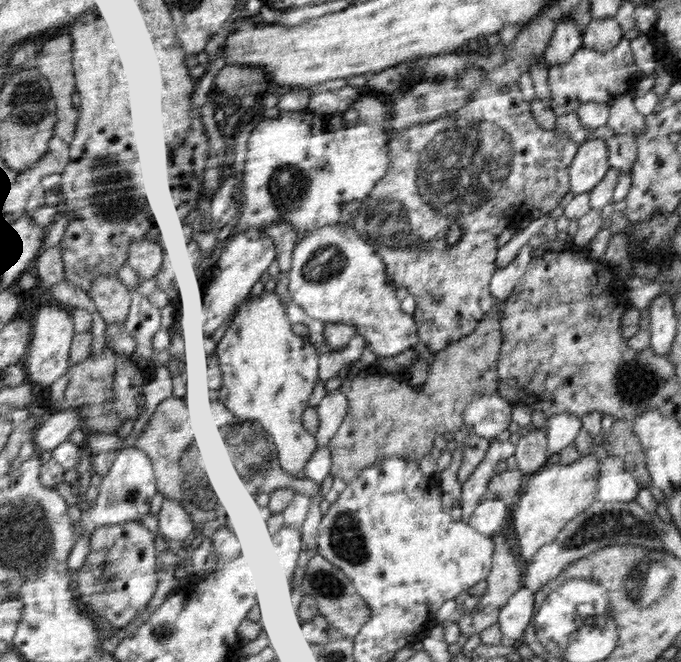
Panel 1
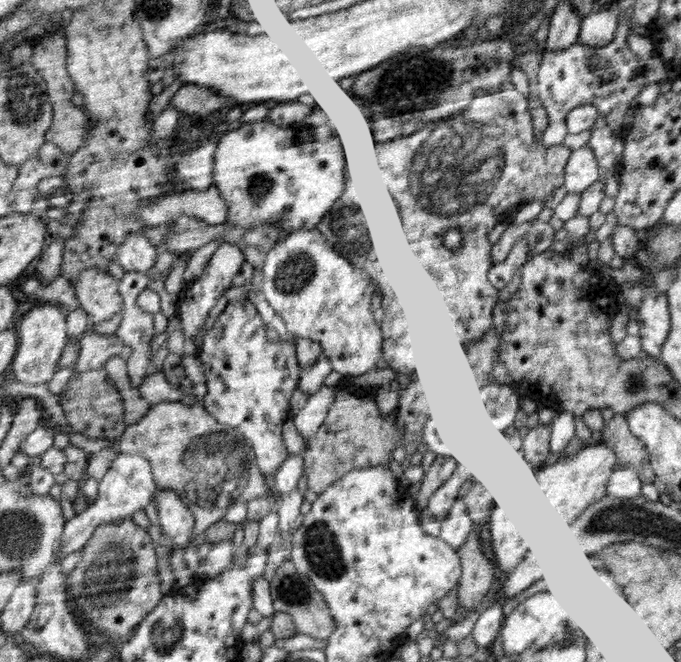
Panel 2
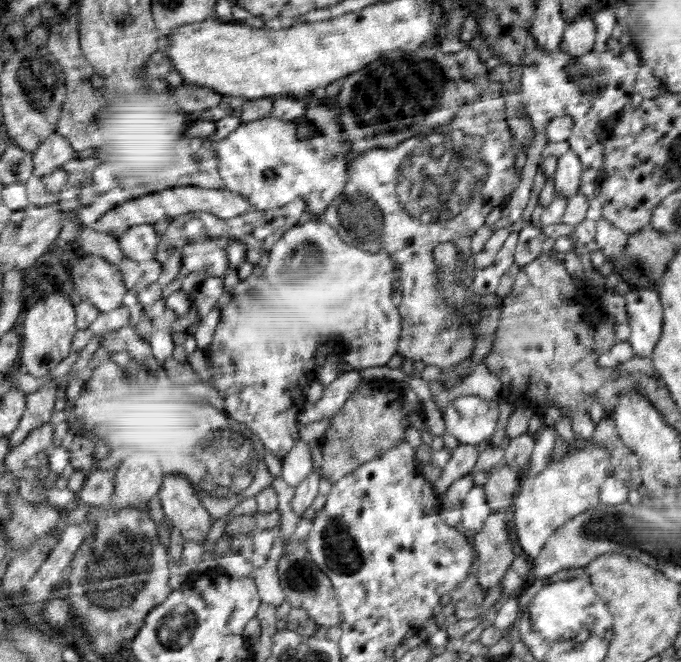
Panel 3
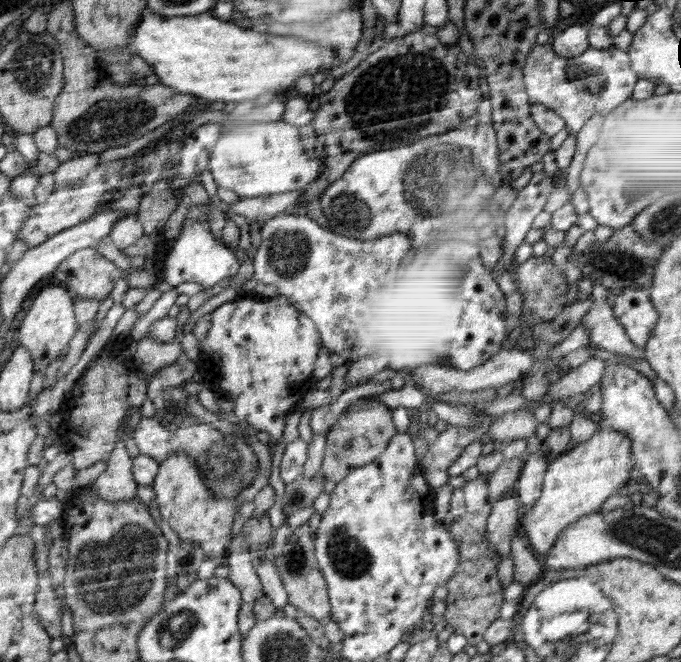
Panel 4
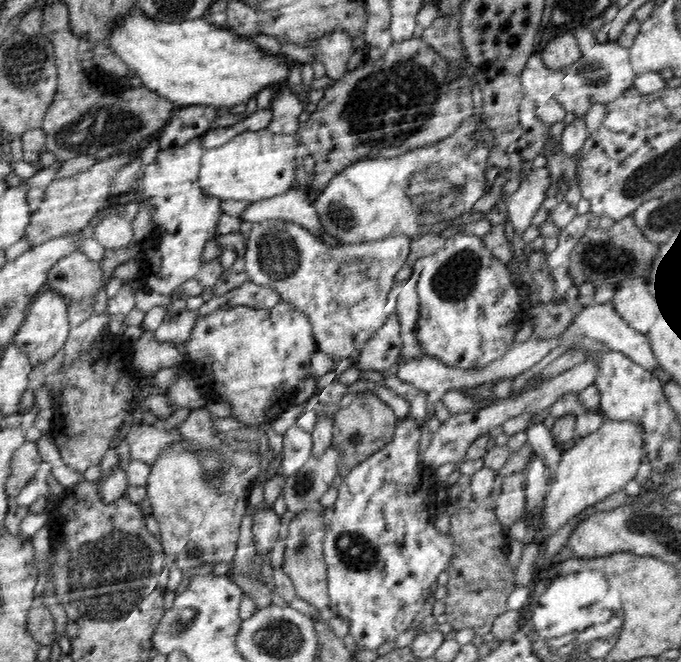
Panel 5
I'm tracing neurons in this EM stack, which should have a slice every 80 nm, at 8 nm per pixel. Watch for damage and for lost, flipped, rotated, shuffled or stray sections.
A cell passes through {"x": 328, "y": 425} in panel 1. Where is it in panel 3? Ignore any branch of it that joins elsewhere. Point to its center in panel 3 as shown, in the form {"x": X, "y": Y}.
{"x": 334, "y": 398}

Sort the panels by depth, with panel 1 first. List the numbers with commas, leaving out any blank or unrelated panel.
1, 2, 3, 4, 5

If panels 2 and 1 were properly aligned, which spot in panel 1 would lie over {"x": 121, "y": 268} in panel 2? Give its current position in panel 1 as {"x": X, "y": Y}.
{"x": 125, "y": 265}

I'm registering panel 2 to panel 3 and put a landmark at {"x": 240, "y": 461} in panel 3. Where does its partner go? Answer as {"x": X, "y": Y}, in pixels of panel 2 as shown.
{"x": 230, "y": 466}

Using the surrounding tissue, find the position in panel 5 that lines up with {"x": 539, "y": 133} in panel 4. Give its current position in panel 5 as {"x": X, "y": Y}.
{"x": 544, "y": 126}

